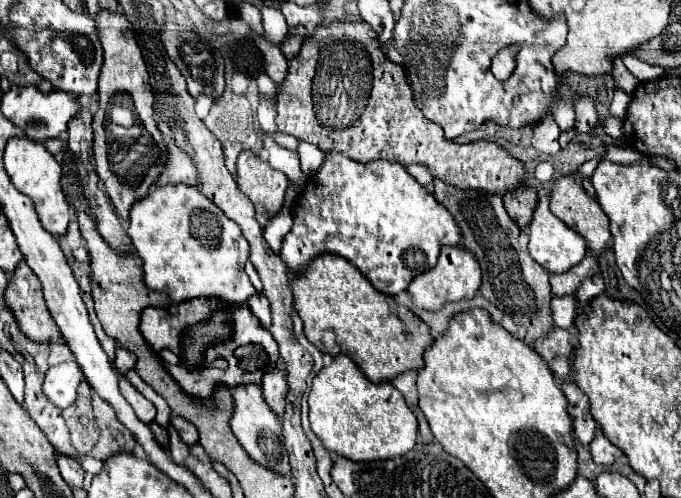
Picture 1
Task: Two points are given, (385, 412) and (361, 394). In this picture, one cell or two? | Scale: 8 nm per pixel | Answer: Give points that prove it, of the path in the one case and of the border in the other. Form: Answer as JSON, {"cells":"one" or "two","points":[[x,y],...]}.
{"cells":"one","points":[[364,413]]}

